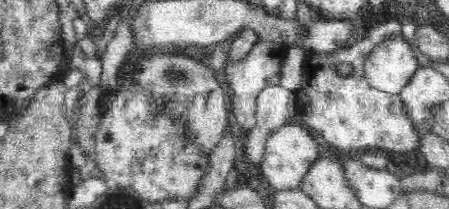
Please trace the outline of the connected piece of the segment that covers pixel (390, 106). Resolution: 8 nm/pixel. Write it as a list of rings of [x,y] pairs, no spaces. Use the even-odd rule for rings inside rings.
[[[391,20],[366,33],[361,41],[347,48],[335,48],[331,55],[324,52],[307,54],[306,83],[297,91],[297,102],[307,98],[309,108],[303,111],[301,105],[301,123],[310,130],[317,130],[325,142],[341,150],[361,152],[367,148],[395,150],[396,154],[409,154],[419,150],[421,136],[416,133],[411,119],[406,116],[406,106],[400,94],[386,93],[373,88],[365,78],[364,64],[369,53],[389,36],[402,36],[401,22]],[[347,62],[353,71],[346,76],[339,73],[336,65]]]

